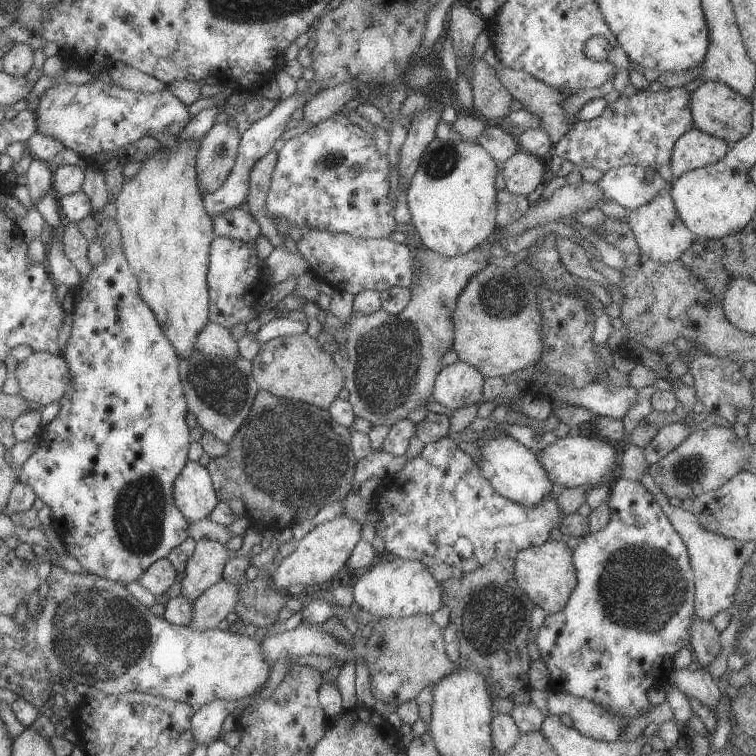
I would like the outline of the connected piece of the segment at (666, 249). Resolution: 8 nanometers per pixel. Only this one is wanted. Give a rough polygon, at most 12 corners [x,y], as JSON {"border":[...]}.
{"border":[[670,192],[635,210],[629,224],[642,255],[669,264],[696,237]]}

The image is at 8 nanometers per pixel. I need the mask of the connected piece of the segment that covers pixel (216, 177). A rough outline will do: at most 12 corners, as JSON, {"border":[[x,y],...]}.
{"border":[[216,123],[199,141],[196,184],[213,193],[233,169],[239,136]]}

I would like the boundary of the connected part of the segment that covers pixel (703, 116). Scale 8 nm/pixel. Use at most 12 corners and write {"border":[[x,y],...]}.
{"border":[[716,81],[689,92],[694,128],[729,146],[751,130],[750,100]]}

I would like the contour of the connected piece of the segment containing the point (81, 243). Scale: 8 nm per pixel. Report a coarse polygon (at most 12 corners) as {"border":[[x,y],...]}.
{"border":[[72,221],[63,223],[62,246],[67,260],[86,282],[92,265],[88,241]]}

